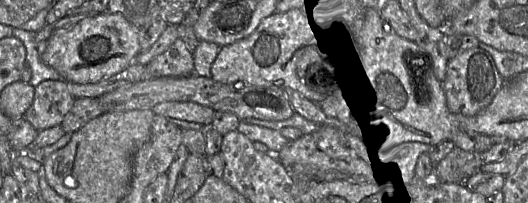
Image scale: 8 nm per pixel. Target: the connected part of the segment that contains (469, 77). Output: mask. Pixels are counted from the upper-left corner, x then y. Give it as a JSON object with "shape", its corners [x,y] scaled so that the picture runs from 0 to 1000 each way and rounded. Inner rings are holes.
{"shape":[[[911,232],[894,236],[854,286],[839,404],[848,537],[862,562],[898,571],[917,542],[956,414],[932,276]]]}

